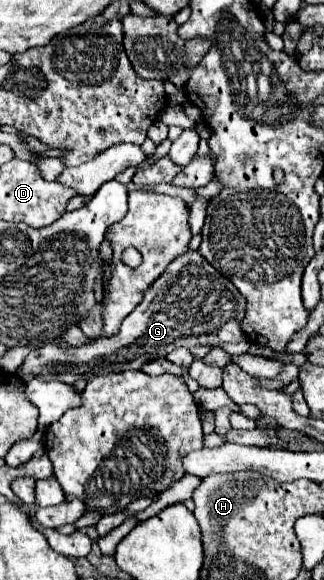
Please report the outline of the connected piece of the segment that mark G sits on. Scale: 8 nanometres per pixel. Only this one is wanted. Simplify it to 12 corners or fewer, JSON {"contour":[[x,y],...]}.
{"contour":[[197,250],[149,286],[117,334],[29,352],[21,372],[75,384],[181,346],[251,342],[245,298]]}

